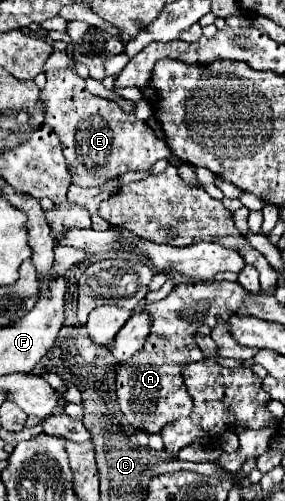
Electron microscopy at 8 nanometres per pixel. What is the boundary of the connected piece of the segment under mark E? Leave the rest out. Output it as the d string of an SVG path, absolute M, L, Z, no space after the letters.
M69 68L47 70L45 76L47 84L41 90L41 98L47 102L47 124L61 140L73 184L101 186L123 172L149 170L157 160L171 156L167 144L145 122L137 120L135 114L123 112L117 102L93 96L85 88L85 80Z

